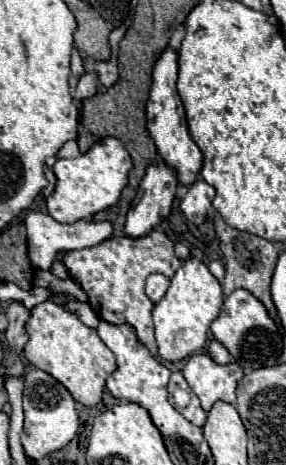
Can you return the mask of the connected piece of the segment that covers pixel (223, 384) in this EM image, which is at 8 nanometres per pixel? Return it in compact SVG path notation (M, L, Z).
M195 353L185 361L183 377L199 397L201 407L209 411L217 399L235 403L235 387L243 377L243 367L239 363L219 365L207 353Z

